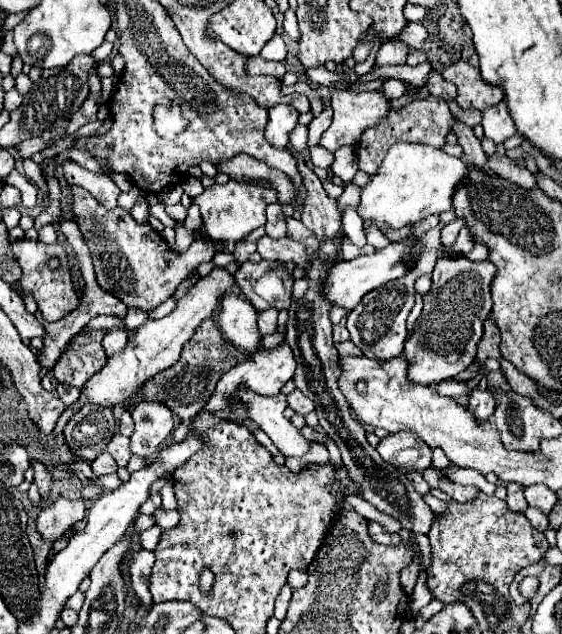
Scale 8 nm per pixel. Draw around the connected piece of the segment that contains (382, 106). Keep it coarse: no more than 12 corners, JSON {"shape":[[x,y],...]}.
{"shape":[[378,91],[332,93],[334,121],[320,139],[328,151],[356,143],[388,117]]}

